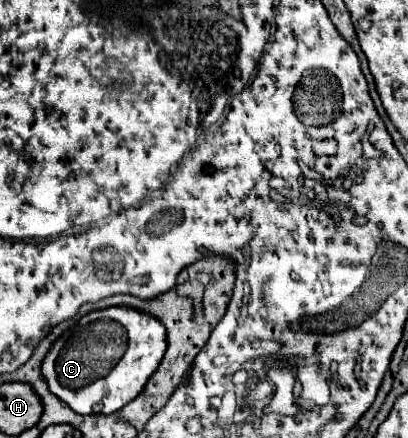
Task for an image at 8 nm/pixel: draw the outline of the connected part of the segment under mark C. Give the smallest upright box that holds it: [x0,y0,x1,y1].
[41,305,167,415]

